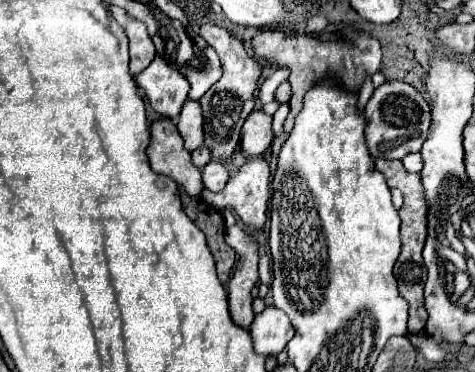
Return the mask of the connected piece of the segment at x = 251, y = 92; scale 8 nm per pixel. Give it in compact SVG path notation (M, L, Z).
M205 23L201 25L201 33L199 33L207 45L211 45L223 65L223 77L215 83L215 87L211 87L203 97L201 97L201 107L203 107L203 115L205 115L205 145L213 151L213 159L229 159L233 155L233 151L239 147L239 135L241 135L241 127L243 121L247 119L247 115L255 109L257 103L257 81L261 77L261 65L255 57L249 57L243 43L229 35L227 29Z

